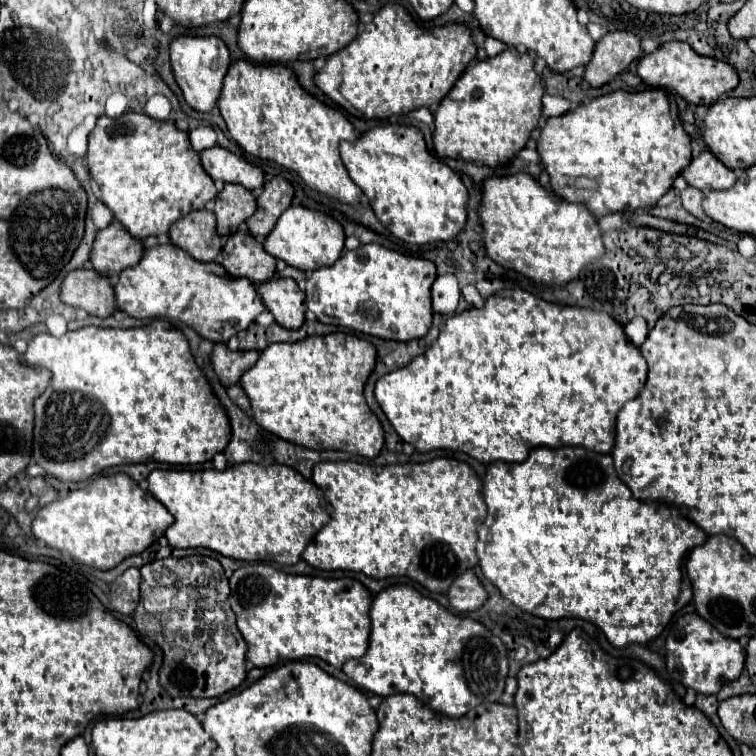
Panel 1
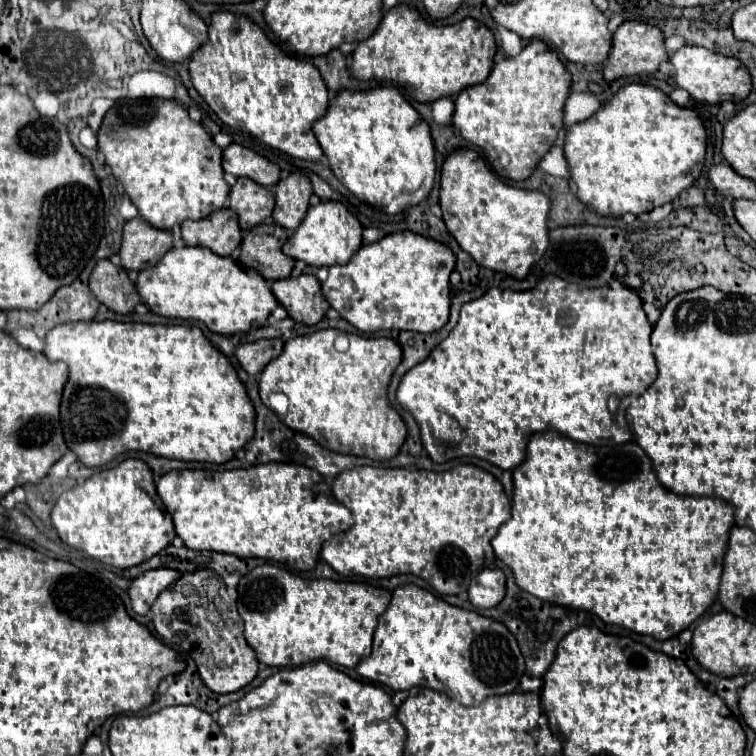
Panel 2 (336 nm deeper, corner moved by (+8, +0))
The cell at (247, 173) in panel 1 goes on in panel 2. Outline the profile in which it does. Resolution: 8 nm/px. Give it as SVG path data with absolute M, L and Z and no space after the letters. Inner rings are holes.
M230 144L224 150L222 166L224 172L230 172L234 176L246 176L268 188L280 180L280 168L274 162L240 144Z

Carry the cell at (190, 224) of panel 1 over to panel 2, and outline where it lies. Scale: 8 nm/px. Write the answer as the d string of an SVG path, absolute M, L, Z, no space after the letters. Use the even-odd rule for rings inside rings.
M218 210L212 218L186 220L182 238L188 246L204 246L220 256L230 256L242 242L240 224L234 210Z

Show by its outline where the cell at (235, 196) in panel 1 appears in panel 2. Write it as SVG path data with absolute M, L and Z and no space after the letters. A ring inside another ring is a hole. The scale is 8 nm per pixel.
M238 178L230 190L230 208L240 216L244 232L266 222L274 210L274 194L248 178Z

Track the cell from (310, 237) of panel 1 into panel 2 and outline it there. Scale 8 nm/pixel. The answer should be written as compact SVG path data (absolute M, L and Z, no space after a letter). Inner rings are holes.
M334 200L320 202L316 206L310 206L304 222L284 244L284 254L292 256L294 260L302 260L310 266L330 268L332 264L346 264L362 246L362 230L364 228L358 218L348 212L344 204Z

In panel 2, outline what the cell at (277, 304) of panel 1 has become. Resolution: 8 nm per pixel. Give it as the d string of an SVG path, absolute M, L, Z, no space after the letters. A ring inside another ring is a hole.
M302 274L298 278L276 280L272 292L278 298L278 302L288 310L288 316L292 320L308 326L318 324L330 308L328 300L322 294L322 284L316 276Z

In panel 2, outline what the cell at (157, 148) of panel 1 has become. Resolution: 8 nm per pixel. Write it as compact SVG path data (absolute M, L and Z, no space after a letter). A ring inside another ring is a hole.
M146 98L146 100L120 100L104 116L98 132L98 150L104 154L112 174L124 186L124 192L136 204L140 216L160 230L170 230L184 220L200 220L208 214L222 210L228 198L230 186L224 180L222 148L218 148L212 136L200 122L190 120L188 110L176 100Z

